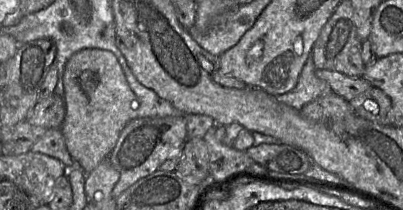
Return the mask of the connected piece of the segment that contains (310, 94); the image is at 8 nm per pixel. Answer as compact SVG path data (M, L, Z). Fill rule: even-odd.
M310 54L295 88L285 94L277 95L277 100L300 111L309 102L333 92L324 80L316 76L315 71L316 67Z

